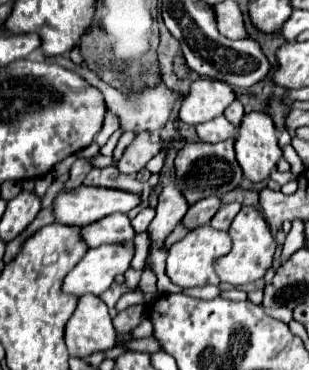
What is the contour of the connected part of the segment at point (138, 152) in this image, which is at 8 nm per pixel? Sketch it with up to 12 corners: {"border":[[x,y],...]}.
{"border":[[134,139],[116,167],[136,175],[160,151],[162,143]]}

